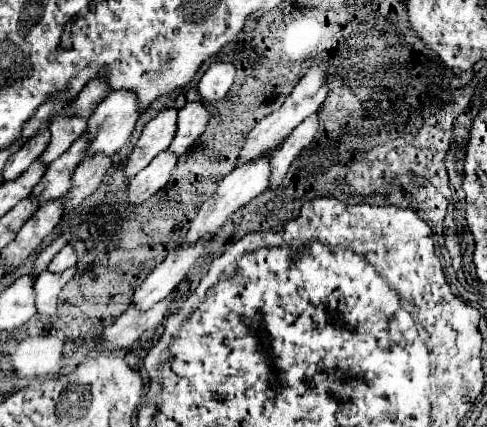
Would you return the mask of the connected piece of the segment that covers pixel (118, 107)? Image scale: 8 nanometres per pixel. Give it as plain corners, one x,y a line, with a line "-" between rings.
119,89
111,93
91,115
87,123
87,133
91,139
87,155
93,153
115,153
131,137
135,123
141,113
137,113
137,97

